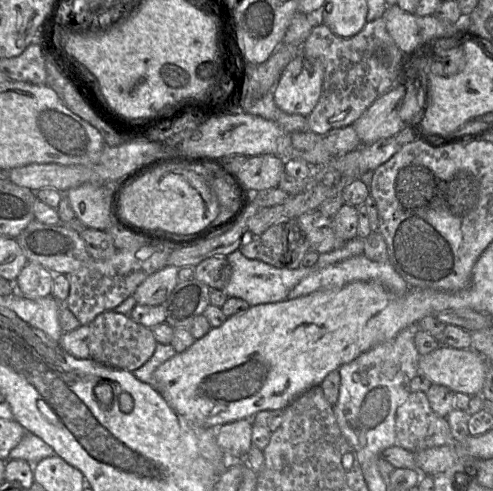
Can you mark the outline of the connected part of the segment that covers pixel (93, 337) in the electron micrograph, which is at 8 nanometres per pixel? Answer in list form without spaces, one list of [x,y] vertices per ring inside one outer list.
[[[114,310],[99,314],[90,324],[89,354],[95,361],[133,372],[153,355],[157,341],[152,330],[135,322],[130,315]]]

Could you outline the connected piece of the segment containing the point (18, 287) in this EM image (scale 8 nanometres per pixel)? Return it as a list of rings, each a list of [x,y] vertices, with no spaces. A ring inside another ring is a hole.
[[[28,262],[15,280],[15,290],[30,299],[50,296],[54,274],[43,266]]]

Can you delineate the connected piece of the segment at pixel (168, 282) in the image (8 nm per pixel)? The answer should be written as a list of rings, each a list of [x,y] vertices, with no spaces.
[[[166,265],[148,276],[132,294],[137,304],[161,305],[170,296],[178,283],[179,268]]]

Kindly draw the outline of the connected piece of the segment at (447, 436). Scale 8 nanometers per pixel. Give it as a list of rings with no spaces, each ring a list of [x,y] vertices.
[[[410,392],[396,412],[396,444],[410,452],[453,443],[447,417],[437,415],[424,392]]]

